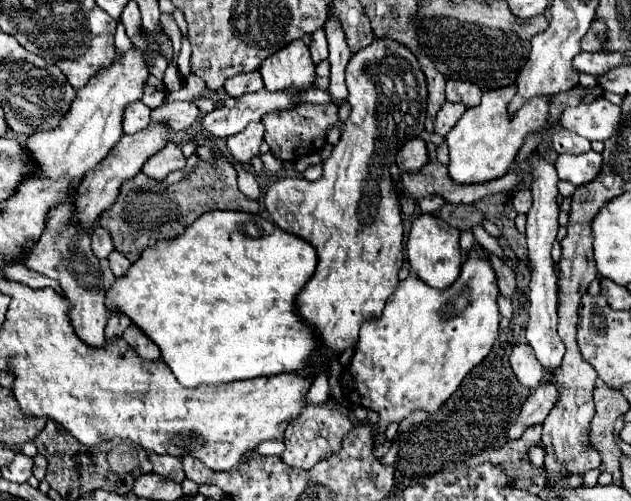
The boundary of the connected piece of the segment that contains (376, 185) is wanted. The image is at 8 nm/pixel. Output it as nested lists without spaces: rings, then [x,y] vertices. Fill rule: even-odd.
[[[376,38],[370,46],[366,46],[364,50],[358,50],[348,66],[346,66],[346,86],[348,86],[348,102],[352,106],[352,112],[348,116],[348,120],[342,124],[342,130],[340,130],[340,140],[338,144],[332,148],[332,154],[330,158],[324,160],[322,168],[324,168],[324,174],[320,180],[314,180],[314,182],[308,182],[308,180],[302,180],[302,178],[280,178],[276,180],[274,184],[270,184],[264,192],[264,206],[266,210],[270,212],[274,224],[294,236],[300,236],[304,240],[308,240],[316,252],[318,252],[318,266],[316,266],[316,272],[314,276],[310,278],[310,282],[304,286],[304,290],[300,292],[300,296],[296,298],[296,308],[298,308],[298,314],[310,324],[310,326],[316,326],[320,330],[320,336],[324,338],[324,348],[328,352],[344,352],[346,348],[354,348],[356,342],[358,342],[358,332],[360,332],[360,326],[362,322],[366,322],[368,318],[372,316],[380,316],[382,314],[382,308],[388,300],[388,296],[396,290],[396,284],[398,284],[398,270],[402,268],[404,264],[404,252],[402,252],[402,216],[400,216],[400,194],[396,194],[396,186],[392,186],[392,176],[390,176],[390,166],[394,164],[396,160],[396,154],[400,152],[400,146],[404,146],[404,142],[412,140],[418,132],[424,132],[424,120],[426,120],[426,100],[428,100],[428,82],[426,82],[426,76],[418,64],[418,58],[400,42],[396,40],[382,40],[382,38]]]

